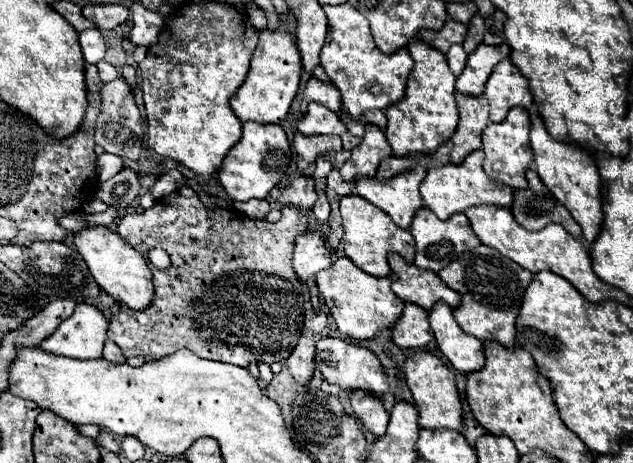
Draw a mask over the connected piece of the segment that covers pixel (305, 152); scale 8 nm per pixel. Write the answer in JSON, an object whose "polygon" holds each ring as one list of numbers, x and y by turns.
{"polygon":[[296,131,294,133,294,149,298,153,298,169,306,171,320,153,324,153,328,149,342,151,342,141,336,135,312,135,312,137,308,137,308,135]]}

